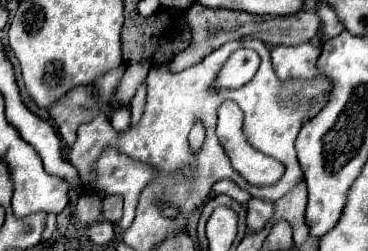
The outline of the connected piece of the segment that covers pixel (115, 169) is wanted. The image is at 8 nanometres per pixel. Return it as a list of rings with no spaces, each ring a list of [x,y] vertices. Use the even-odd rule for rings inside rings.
[[[102,153],[96,163],[96,191],[100,197],[120,195],[124,200],[123,216],[116,223],[118,233],[124,233],[132,221],[140,191],[154,177],[154,169],[120,153]]]

